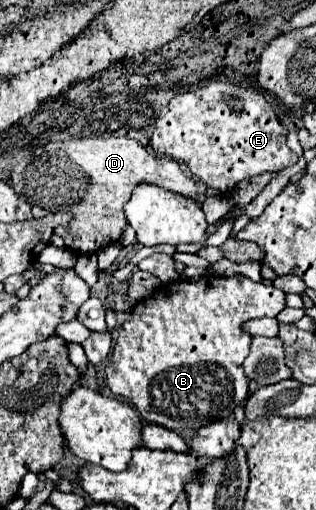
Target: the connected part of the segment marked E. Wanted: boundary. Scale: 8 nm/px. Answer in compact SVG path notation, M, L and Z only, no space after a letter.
M210 79L162 107L154 123L152 145L156 153L186 163L208 187L230 193L242 179L292 165L292 149L286 145L286 135L288 131L280 125L262 93Z

